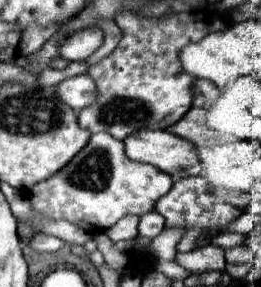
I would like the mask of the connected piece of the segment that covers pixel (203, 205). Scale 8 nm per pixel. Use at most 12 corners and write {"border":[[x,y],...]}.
{"border":[[202,176],[174,182],[156,210],[184,226],[178,252],[242,214],[240,192],[212,190]]}

